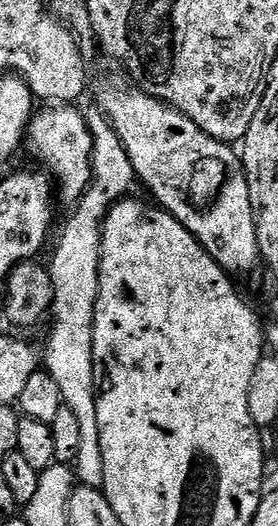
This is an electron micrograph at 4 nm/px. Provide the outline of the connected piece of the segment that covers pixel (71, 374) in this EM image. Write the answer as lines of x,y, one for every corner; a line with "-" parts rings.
94,102
83,109
84,118
88,121
90,138
92,139
92,182
85,190
83,198
71,209
72,217
64,224
60,232
60,241
52,252
50,271
53,282
53,302
50,320
53,320
52,333
48,336
48,349
43,349
42,364
58,382
58,390
62,390
64,406
78,417
78,426
82,426
82,446
78,450
78,458
74,465
76,479
85,488
103,489
104,463
100,449
100,431
98,430
98,410
96,409
96,379
94,378
94,314
100,289
100,243
104,233
104,220
108,212
121,198
127,197
132,184
137,183
136,171
126,154
126,146
118,138
114,126
108,121
108,115

